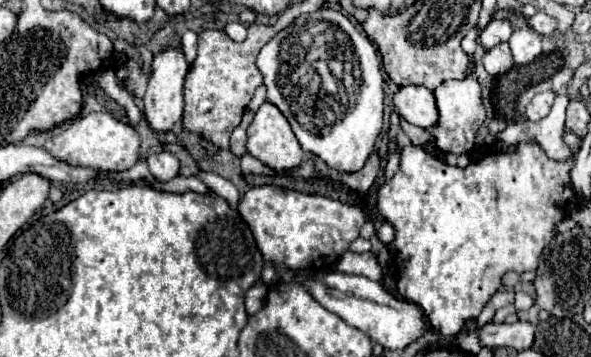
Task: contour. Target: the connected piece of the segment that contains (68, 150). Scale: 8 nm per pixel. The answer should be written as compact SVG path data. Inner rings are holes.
M92 112L84 118L78 118L72 122L70 128L64 132L52 136L44 144L46 152L50 152L56 160L62 160L70 166L82 166L82 168L94 168L94 170L128 170L138 162L138 148L140 148L140 136L130 126L124 124L110 114Z

